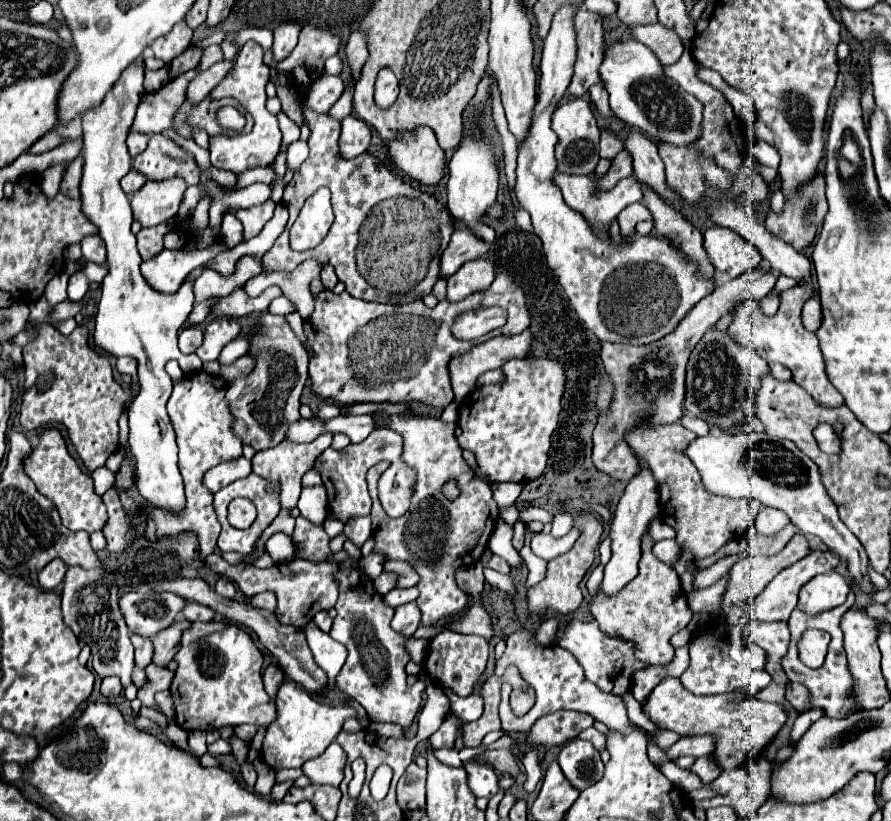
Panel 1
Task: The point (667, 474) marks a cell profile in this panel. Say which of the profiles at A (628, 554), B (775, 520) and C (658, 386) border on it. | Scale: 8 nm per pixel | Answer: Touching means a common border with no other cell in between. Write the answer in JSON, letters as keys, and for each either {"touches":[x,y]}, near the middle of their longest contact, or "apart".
{"A":{"touches":[655,482]},"B":{"touches":[756,516]},"C":{"touches":[643,425]}}

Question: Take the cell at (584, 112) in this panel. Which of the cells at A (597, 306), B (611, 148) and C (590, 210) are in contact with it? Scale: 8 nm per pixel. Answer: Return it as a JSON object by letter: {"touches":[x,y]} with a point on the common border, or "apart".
{"A":{"touches":[556,137]},"B":{"touches":[599,144]},"C":{"touches":[573,175]}}

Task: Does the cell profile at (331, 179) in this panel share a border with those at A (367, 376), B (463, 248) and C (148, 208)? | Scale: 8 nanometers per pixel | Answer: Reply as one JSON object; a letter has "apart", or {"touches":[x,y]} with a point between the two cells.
{"A":{"touches":[359,297]},"B":{"touches":[450,236]},"C":"apart"}

